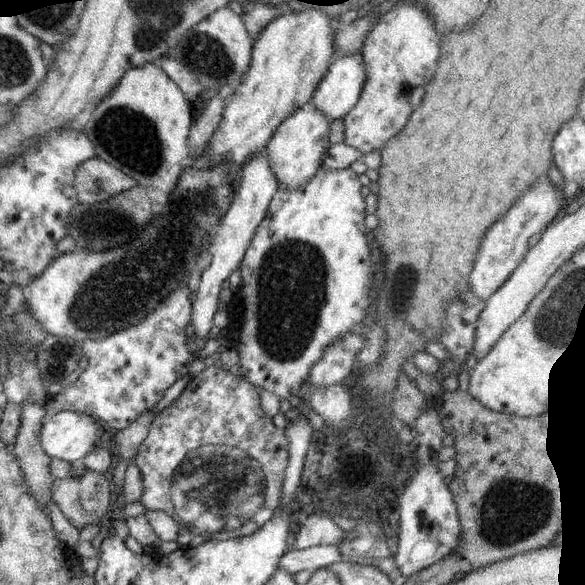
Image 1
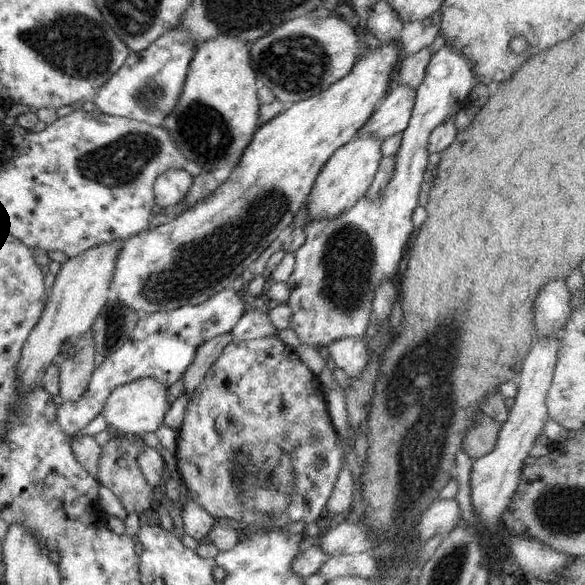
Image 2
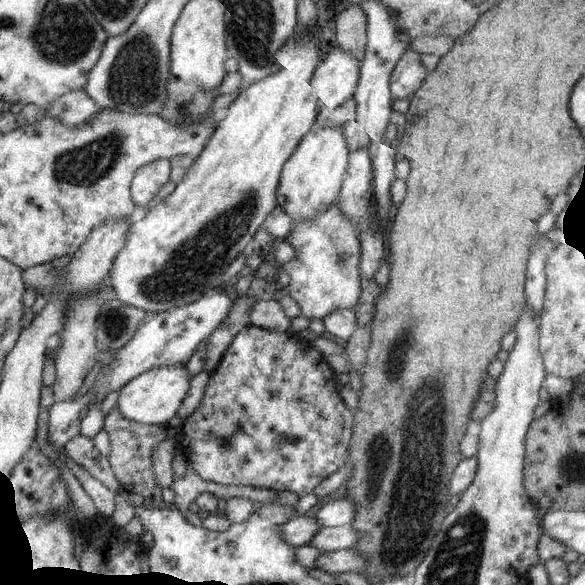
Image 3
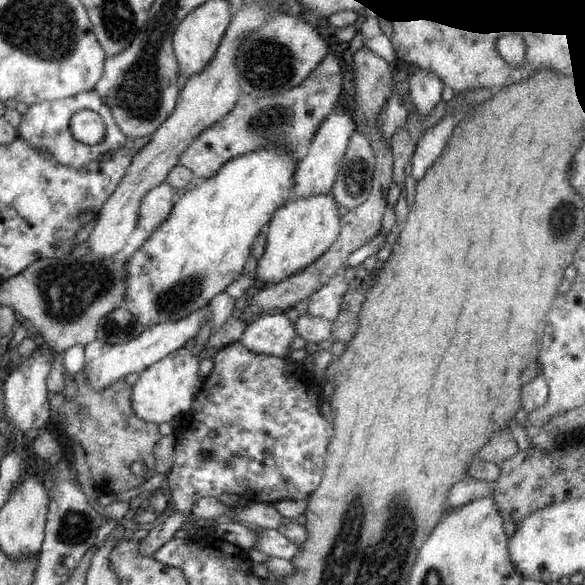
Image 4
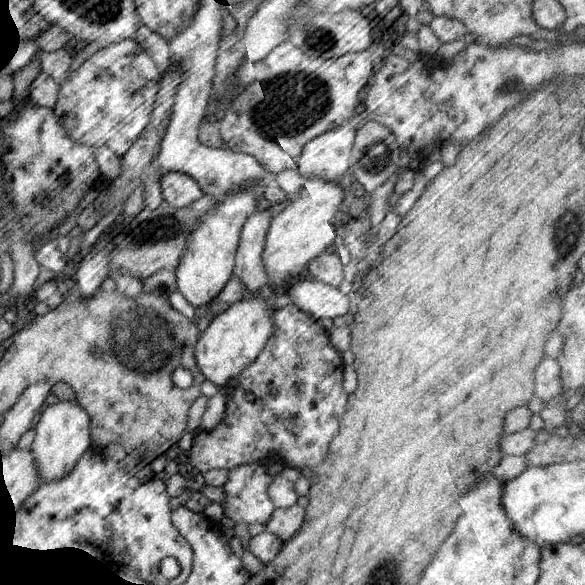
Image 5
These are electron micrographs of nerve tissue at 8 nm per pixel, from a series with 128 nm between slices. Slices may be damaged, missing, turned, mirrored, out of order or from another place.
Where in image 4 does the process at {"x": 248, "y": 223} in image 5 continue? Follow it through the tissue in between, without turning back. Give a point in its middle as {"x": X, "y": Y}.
{"x": 102, "y": 363}

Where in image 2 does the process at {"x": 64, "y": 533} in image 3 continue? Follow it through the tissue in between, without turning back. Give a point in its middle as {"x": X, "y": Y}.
{"x": 32, "y": 582}

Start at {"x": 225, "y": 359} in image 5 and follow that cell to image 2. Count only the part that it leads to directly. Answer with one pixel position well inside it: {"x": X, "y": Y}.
{"x": 140, "y": 406}

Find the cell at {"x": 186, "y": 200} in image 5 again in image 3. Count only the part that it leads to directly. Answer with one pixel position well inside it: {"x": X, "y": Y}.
{"x": 149, "y": 179}

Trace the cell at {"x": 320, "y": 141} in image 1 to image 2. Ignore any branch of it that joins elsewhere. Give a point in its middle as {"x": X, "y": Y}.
{"x": 345, "y": 178}

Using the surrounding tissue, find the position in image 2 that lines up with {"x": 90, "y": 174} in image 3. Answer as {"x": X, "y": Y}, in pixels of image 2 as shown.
{"x": 109, "y": 178}

